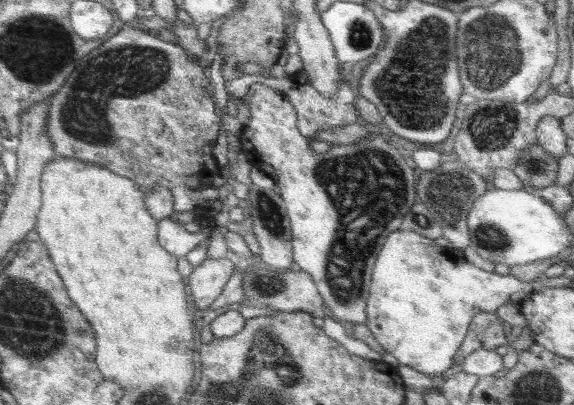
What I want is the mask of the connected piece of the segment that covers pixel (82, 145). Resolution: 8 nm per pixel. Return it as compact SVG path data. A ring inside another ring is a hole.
M124 25L121 31L108 38L102 46L83 57L62 88L51 97L46 131L51 142L54 143L57 155L93 162L93 164L99 164L99 166L107 166L107 170L115 170L115 174L123 174L125 178L135 178L134 181L139 182L138 185L142 192L152 192L156 188L156 184L166 186L169 189L172 189L174 186L182 186L187 190L201 190L201 188L211 186L214 183L214 179L222 177L220 173L221 166L217 164L215 157L213 157L213 147L216 145L219 135L220 117L215 113L216 107L212 96L213 91L207 85L209 81L205 77L203 69L196 60L193 60L175 42L166 42L157 33Z

